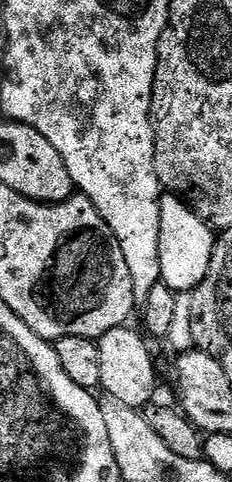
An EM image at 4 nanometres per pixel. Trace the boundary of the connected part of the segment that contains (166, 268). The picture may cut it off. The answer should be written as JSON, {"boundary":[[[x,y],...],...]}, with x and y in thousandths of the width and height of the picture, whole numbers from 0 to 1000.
{"boundary":[[[698,402],[694,440],[685,442],[685,550],[694,585],[716,587],[741,604],[767,608],[828,606],[836,595],[892,575],[909,550],[922,473],[841,444],[823,432],[767,413],[759,405]]]}

